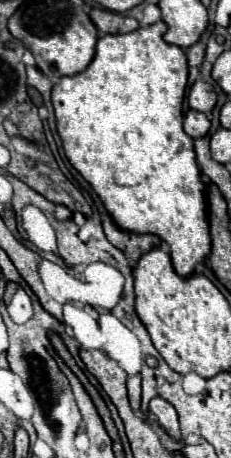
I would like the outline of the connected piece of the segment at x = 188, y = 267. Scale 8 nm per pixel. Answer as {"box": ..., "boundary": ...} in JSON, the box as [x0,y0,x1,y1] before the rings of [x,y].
{"box":[52,22,212,278],"boundary":[[[156,22],[148,28],[138,28],[130,34],[100,36],[100,40],[96,44],[96,56],[90,62],[90,66],[80,74],[60,78],[58,84],[52,88],[52,104],[54,104],[54,112],[56,112],[56,124],[58,124],[58,134],[62,138],[64,154],[68,156],[72,166],[82,174],[82,178],[100,196],[100,200],[104,202],[104,206],[110,212],[110,216],[114,218],[114,222],[118,222],[118,226],[122,226],[124,230],[130,230],[134,234],[154,234],[160,240],[164,240],[170,248],[170,258],[172,258],[172,266],[174,266],[176,274],[182,278],[188,278],[194,274],[194,268],[210,256],[212,240],[210,240],[210,226],[208,226],[208,216],[206,216],[206,196],[204,196],[206,188],[204,188],[200,168],[196,162],[194,140],[182,130],[182,104],[184,104],[184,94],[186,94],[186,84],[188,84],[188,62],[186,62],[186,54],[182,48],[170,46],[164,42],[164,38],[162,38],[164,32],[166,32],[166,24]]]}

